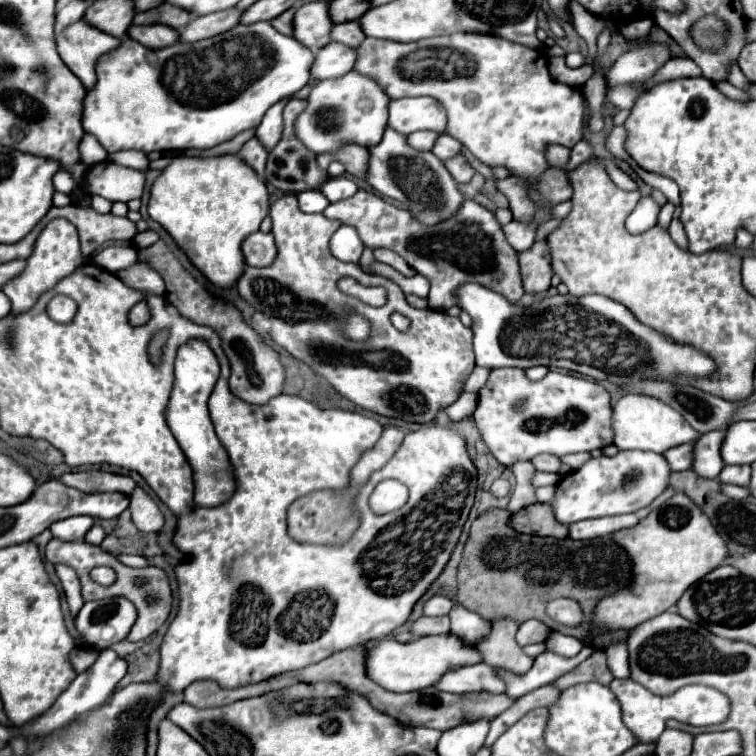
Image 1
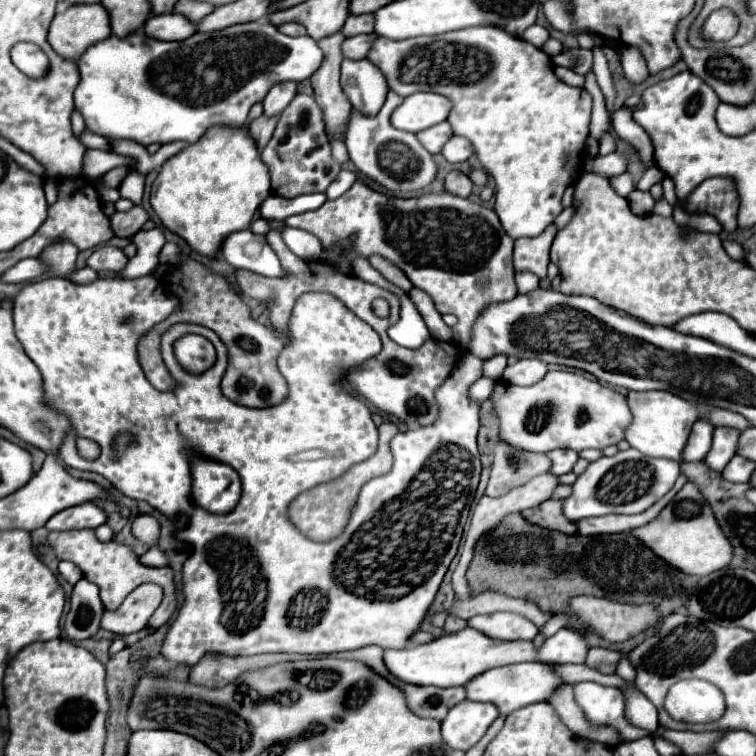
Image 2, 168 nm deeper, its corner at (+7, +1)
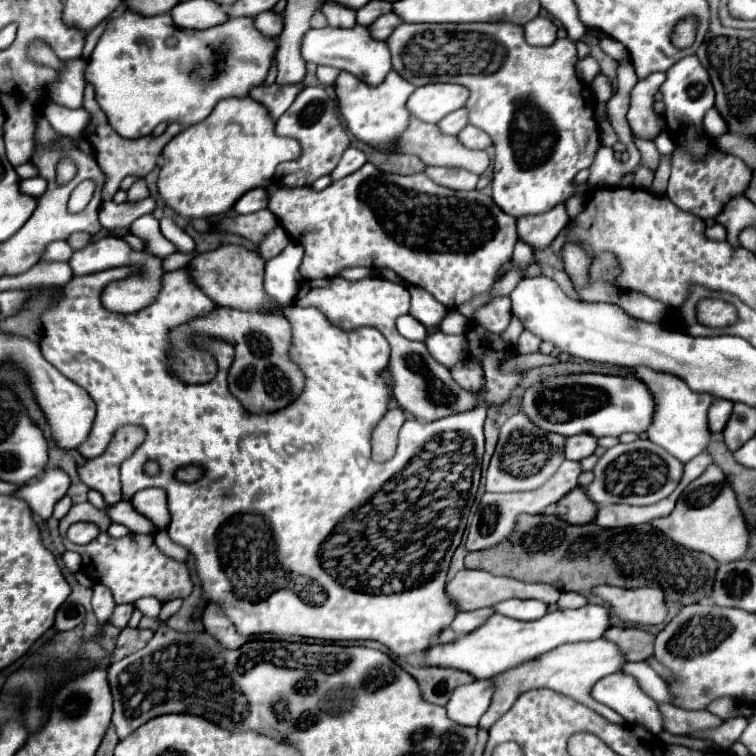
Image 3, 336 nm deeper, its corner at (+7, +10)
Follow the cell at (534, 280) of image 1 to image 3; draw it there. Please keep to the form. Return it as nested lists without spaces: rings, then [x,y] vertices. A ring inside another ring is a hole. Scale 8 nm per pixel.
[[[557,204],[551,208],[551,212],[545,212],[543,216],[523,216],[523,220],[517,220],[517,234],[519,240],[529,244],[535,252],[545,250],[557,234],[567,226],[569,216],[565,212],[563,204]]]

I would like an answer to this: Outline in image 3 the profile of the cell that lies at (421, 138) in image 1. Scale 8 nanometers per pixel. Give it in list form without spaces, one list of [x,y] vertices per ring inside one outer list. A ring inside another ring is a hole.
[[[463,108],[451,112],[449,116],[445,116],[445,118],[441,118],[441,120],[437,122],[437,128],[439,128],[443,134],[451,134],[451,136],[459,134],[465,126],[467,126],[467,112],[465,112]]]

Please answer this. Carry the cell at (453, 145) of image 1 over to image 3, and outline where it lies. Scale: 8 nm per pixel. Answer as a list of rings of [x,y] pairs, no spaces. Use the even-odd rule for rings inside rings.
[[[475,126],[463,128],[457,134],[457,138],[465,148],[471,148],[471,150],[485,150],[487,146],[491,146],[491,140],[487,140],[487,134]]]

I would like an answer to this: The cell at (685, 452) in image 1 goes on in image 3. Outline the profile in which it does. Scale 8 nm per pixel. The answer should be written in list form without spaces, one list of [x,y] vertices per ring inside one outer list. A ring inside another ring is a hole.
[[[713,400],[711,408],[709,408],[709,430],[715,434],[715,432],[721,432],[725,428],[725,422],[731,414],[731,408],[733,404],[729,400]]]

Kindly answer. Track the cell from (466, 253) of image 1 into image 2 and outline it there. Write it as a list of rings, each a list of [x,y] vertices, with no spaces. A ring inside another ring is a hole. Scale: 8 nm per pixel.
[[[357,181],[343,197],[325,201],[323,207],[301,213],[301,215],[291,215],[283,219],[285,225],[305,229],[311,235],[315,235],[321,241],[323,253],[321,253],[321,263],[329,265],[333,271],[349,275],[353,271],[351,257],[337,257],[333,255],[335,245],[341,241],[353,237],[351,241],[351,251],[355,255],[361,255],[369,259],[371,255],[381,255],[395,263],[407,279],[413,283],[413,287],[425,291],[439,313],[453,313],[459,319],[459,335],[455,335],[455,343],[461,347],[467,347],[471,341],[471,331],[473,325],[483,311],[483,307],[499,301],[509,301],[517,295],[517,285],[513,281],[515,269],[513,269],[513,239],[507,237],[505,229],[499,223],[499,217],[495,215],[493,209],[485,205],[477,205],[469,199],[461,199],[457,195],[449,193],[425,193],[421,197],[411,197],[411,199],[401,199],[401,197],[387,197],[385,193],[373,191],[367,187],[363,181]],[[389,215],[397,215],[393,221],[389,221]]]

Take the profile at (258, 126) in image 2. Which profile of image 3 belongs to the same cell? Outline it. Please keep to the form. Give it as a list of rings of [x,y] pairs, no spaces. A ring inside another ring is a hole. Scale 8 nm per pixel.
[[[261,84],[259,88],[253,88],[249,92],[249,96],[255,102],[259,102],[261,106],[265,106],[269,116],[273,120],[277,120],[293,104],[293,100],[295,100],[295,96],[299,94],[301,88],[303,88],[303,84],[291,84],[287,88],[279,88],[277,84],[273,84],[273,86],[263,86]]]

